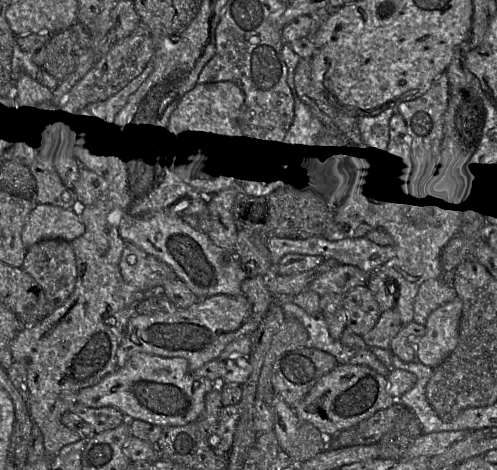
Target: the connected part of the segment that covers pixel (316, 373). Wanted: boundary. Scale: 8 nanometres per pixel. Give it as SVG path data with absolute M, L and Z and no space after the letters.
M303 347L281 355L273 364L271 382L276 396L293 407L309 393L312 387L328 372L332 371L338 362L334 356L313 347Z

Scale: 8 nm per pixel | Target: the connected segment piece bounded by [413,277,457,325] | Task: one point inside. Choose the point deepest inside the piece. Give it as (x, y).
(433, 293)

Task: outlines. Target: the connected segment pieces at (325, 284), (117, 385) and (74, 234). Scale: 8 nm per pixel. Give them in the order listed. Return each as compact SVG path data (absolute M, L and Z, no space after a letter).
M337 264L314 279L309 284L308 289L320 296L324 294L344 295L356 286L366 285L368 279L369 273L364 272L358 267Z
M146 353L132 355L122 367L103 377L93 386L83 388L77 395L77 403L90 408L114 407L120 410L127 420L142 420L160 427L184 426L196 422L205 408L205 396L215 388L215 383L194 376L189 363L184 358L163 358Z
M35 203L21 233L25 249L47 238L73 241L85 232L79 216L79 206L65 209L50 204Z

